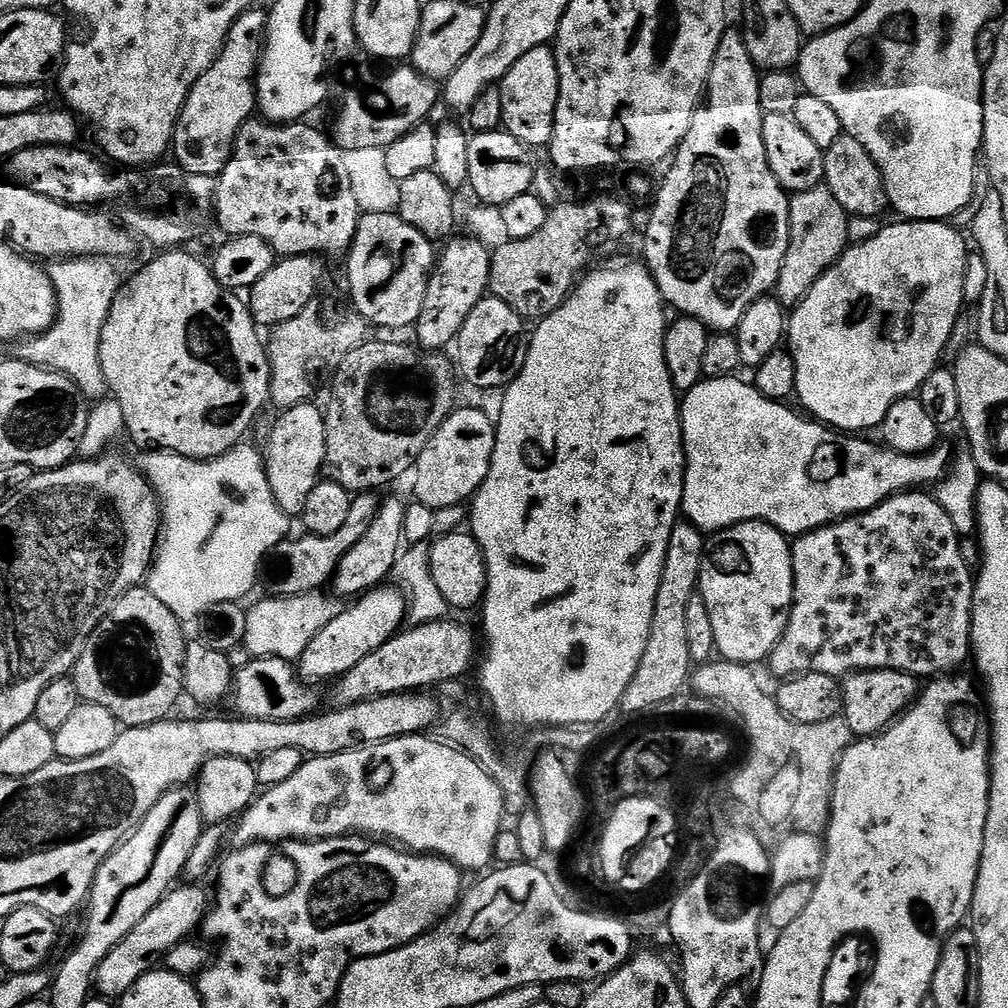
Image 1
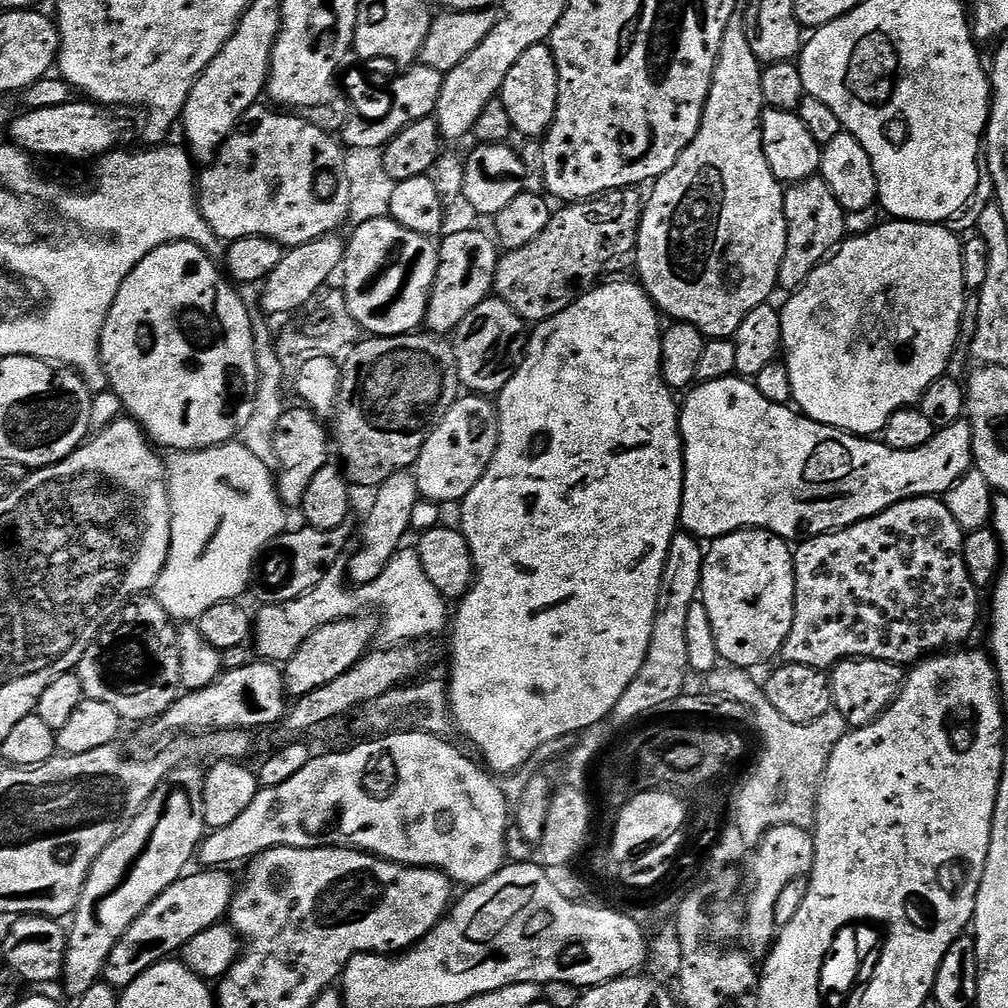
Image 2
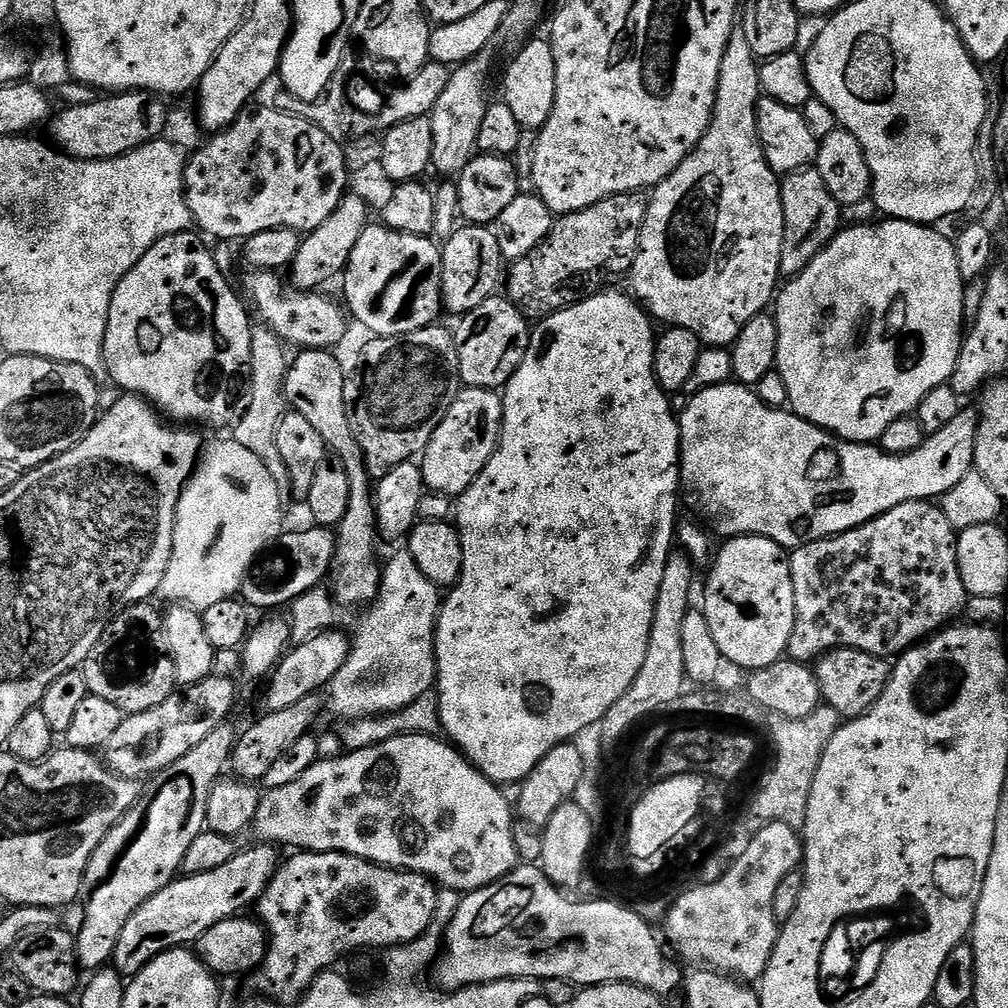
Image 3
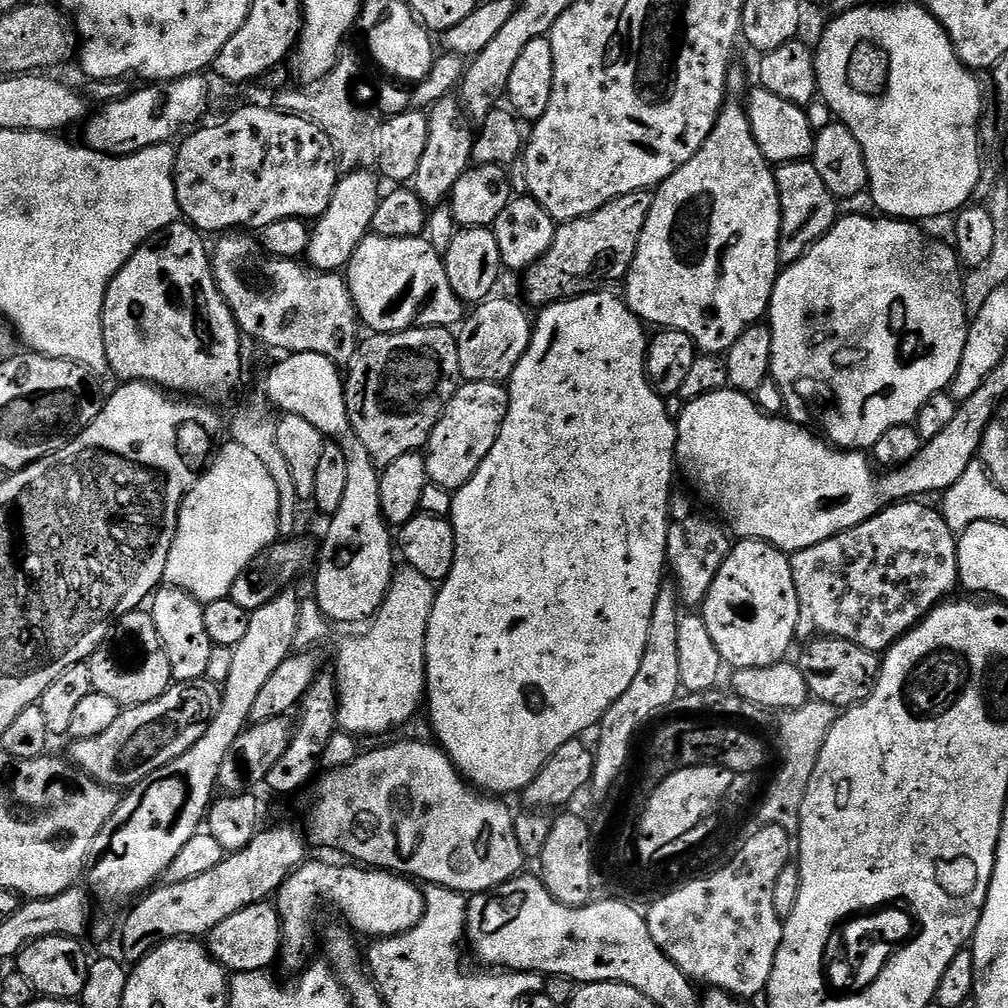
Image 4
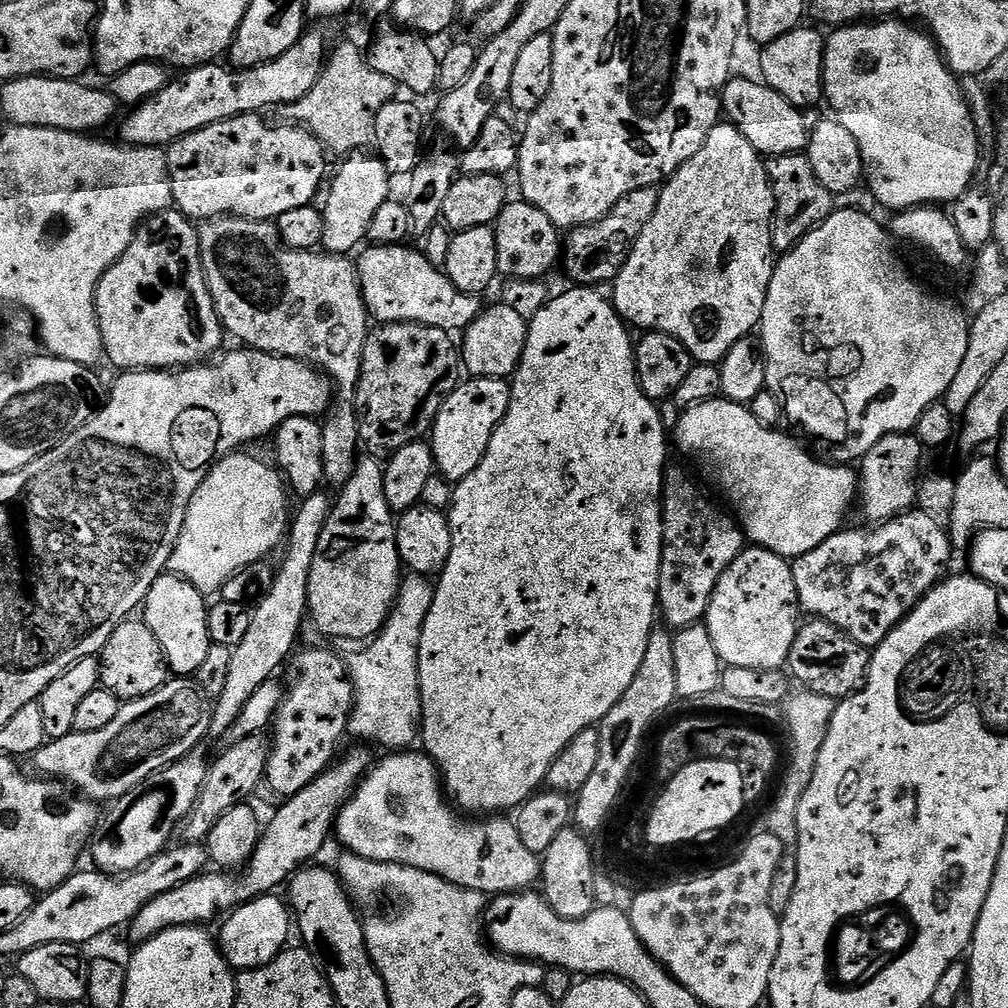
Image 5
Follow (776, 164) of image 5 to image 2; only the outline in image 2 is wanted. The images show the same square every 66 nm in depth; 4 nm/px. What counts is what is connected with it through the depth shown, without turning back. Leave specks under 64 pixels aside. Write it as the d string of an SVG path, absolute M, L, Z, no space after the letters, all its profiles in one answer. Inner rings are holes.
M819 174L784 189L784 213L786 214L786 254L782 254L782 266L778 270L778 285L791 294L810 278L810 274L822 261L827 260L846 239L845 210L830 194L830 186Z

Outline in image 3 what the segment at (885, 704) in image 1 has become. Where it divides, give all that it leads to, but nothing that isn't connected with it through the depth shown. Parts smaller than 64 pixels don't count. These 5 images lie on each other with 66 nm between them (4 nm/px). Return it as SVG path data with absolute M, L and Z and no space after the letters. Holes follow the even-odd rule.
M836 648L815 661L814 671L820 687L820 699L833 708L845 721L856 720L869 712L882 698L888 680L892 677L892 664L883 656L866 654L853 648Z

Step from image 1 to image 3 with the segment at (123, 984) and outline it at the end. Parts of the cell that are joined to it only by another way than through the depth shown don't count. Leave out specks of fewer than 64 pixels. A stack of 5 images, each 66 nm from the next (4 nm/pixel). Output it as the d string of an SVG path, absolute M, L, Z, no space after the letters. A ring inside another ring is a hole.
M260 842L255 846L257 848L248 848L245 852L244 849L237 851L236 856L230 858L226 866L218 866L218 870L206 870L206 874L194 874L193 876L181 875L162 890L158 890L154 898L138 906L138 910L130 914L126 926L122 926L122 938L118 938L118 946L112 955L111 963L116 971L125 978L136 976L151 960L158 958L158 954L169 952L172 948L195 945L196 940L202 938L206 930L210 930L210 926L215 926L216 923L226 918L243 913L248 910L244 908L250 907L251 904L253 907L259 901L260 895L268 889L268 883L272 881L276 869L282 863L282 856L276 853L279 851L273 845Z

